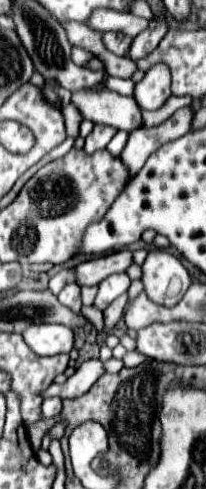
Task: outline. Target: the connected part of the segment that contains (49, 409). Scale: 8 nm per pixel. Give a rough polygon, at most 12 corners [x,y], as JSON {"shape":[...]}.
{"shape":[[45,399],[41,413],[51,419],[61,409],[61,399]]}

